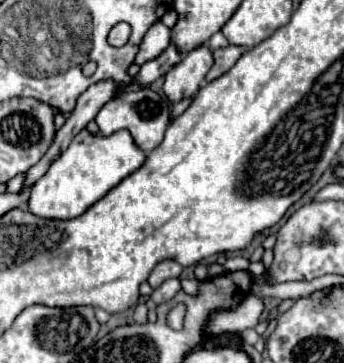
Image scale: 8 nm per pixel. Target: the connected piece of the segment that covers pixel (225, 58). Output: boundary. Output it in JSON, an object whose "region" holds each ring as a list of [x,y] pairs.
{"region":[[[229,45],[229,47],[225,47],[225,49],[215,49],[213,51],[213,59],[215,59],[215,63],[213,63],[213,67],[211,67],[211,71],[207,73],[207,81],[213,81],[213,79],[217,79],[217,77],[221,77],[223,73],[227,73],[233,65],[235,65],[235,61],[243,55],[243,47],[237,47],[237,45]]]}

